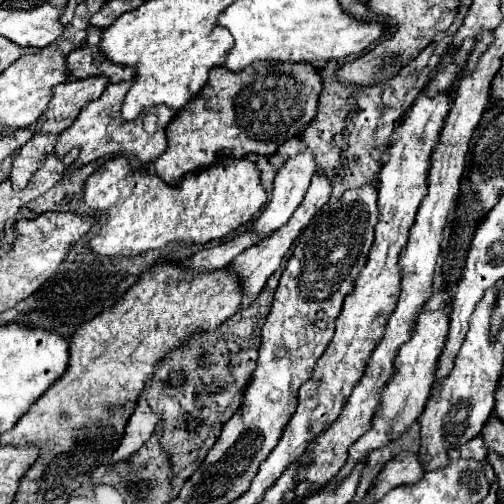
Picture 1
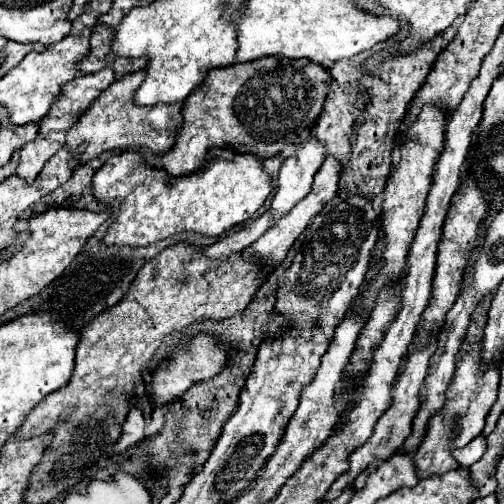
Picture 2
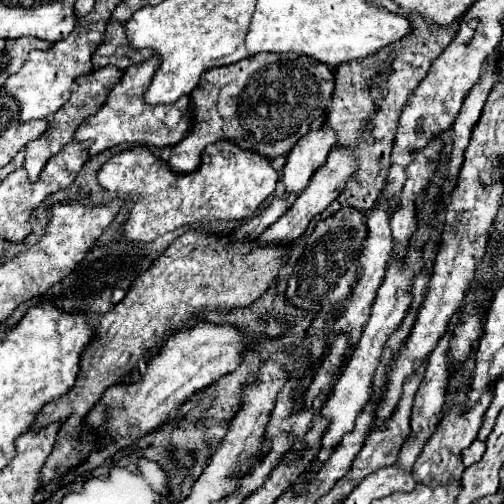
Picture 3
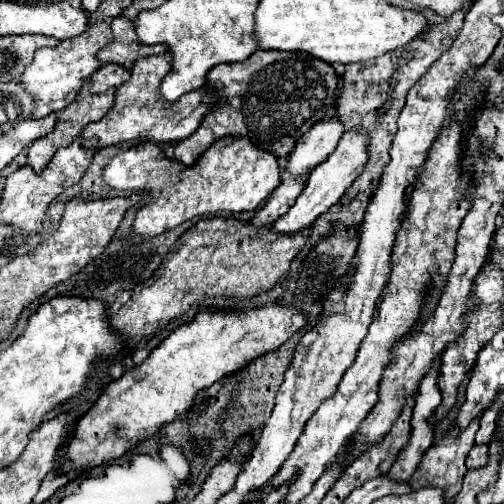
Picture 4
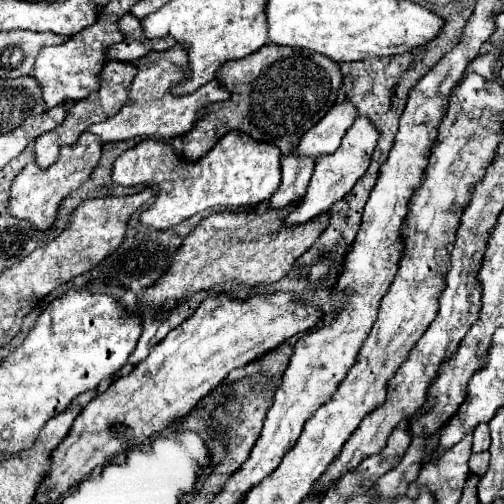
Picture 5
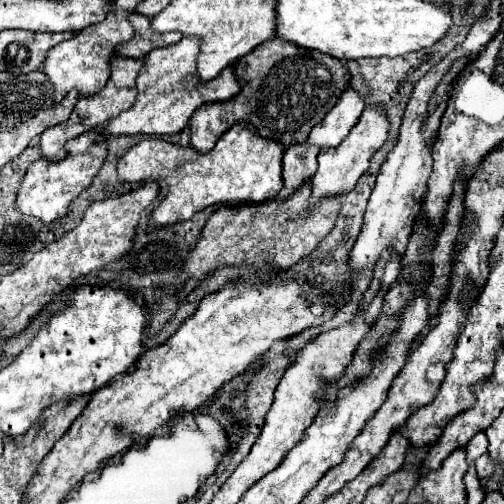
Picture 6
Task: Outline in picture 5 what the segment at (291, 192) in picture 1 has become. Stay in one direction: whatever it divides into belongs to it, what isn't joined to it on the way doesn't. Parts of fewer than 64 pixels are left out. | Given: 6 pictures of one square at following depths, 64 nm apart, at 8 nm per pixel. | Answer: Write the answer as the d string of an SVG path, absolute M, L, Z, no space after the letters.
M350 102L336 104L314 128L310 128L296 148L300 156L318 158L322 154L332 154L338 146L346 130L352 126L356 110Z

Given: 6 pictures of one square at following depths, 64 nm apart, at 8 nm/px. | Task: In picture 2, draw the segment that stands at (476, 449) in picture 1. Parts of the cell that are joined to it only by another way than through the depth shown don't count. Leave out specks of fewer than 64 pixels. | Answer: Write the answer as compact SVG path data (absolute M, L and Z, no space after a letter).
M476 436L470 444L466 444L464 448L460 448L456 452L452 452L452 456L458 460L460 466L468 468L468 466L472 466L474 462L478 462L484 456L484 448L488 448L486 438L484 436Z

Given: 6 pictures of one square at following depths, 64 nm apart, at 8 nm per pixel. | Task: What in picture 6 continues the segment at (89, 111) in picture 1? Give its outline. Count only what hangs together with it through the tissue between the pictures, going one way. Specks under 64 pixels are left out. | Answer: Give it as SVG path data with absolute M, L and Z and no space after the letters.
M184 36L178 44L152 50L144 58L144 66L138 74L136 88L138 96L136 102L120 112L116 118L108 120L106 126L96 128L104 138L108 136L134 136L134 134L154 134L154 136L172 136L182 132L194 110L198 110L202 104L208 102L222 102L230 100L238 94L238 82L232 72L232 68L224 68L216 80L210 80L208 84L200 84L200 78L196 76L196 56L198 56L198 38L196 36Z

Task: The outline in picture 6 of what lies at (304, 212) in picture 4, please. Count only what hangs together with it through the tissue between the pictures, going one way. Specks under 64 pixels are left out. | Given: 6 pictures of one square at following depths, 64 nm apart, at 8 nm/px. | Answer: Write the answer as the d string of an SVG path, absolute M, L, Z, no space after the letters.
M378 106L364 108L362 116L358 118L350 134L344 138L344 142L332 150L322 150L318 154L318 172L312 176L312 182L310 182L312 194L308 198L308 206L314 208L324 200L348 194L356 186L358 178L366 174L372 154L386 142L386 138L388 138L388 120L384 118L384 110L380 110Z

